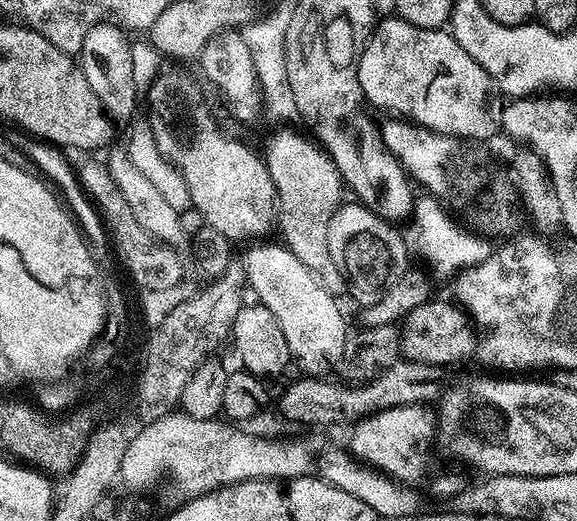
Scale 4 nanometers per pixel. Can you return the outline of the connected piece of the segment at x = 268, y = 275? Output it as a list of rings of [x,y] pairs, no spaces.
[[[255,242],[250,245],[251,248],[247,252],[247,257],[241,261],[241,267],[246,272],[246,283],[255,291],[255,296],[260,305],[266,307],[272,312],[273,318],[277,320],[282,333],[288,342],[288,350],[291,351],[291,360],[295,364],[299,363],[302,370],[308,377],[323,378],[328,374],[327,371],[338,365],[342,358],[342,352],[345,350],[345,344],[349,337],[349,329],[347,330],[347,322],[343,318],[342,312],[339,310],[340,301],[332,296],[329,290],[325,290],[325,286],[321,286],[321,282],[316,276],[306,268],[301,262],[301,258],[297,258],[282,243],[263,244],[267,242]]]

